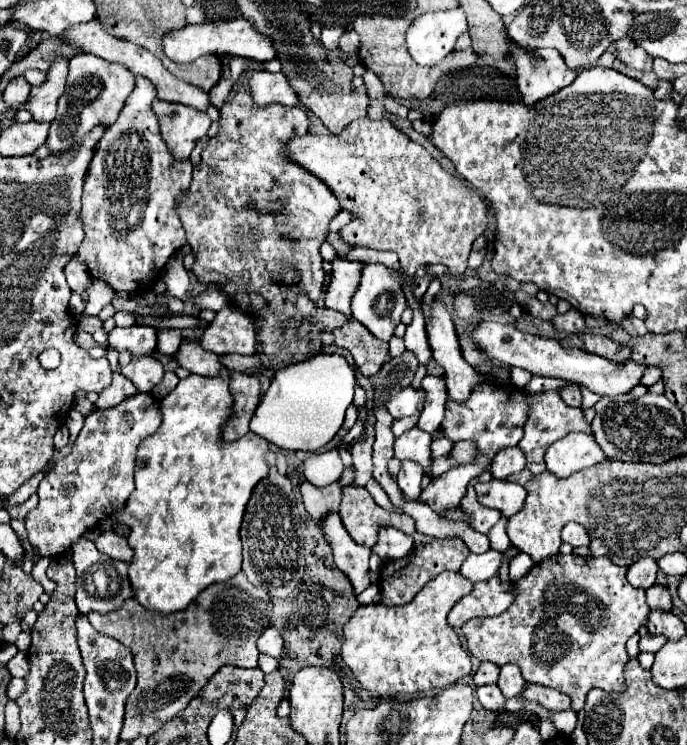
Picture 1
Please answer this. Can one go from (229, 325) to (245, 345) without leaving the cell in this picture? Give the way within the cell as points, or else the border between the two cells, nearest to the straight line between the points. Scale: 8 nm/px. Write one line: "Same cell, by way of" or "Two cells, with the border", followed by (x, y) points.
Same cell, by way of (242, 335)

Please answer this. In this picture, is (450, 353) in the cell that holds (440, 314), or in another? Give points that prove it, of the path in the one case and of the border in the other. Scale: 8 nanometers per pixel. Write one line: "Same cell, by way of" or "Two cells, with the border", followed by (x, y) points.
Same cell, by way of (448, 339)

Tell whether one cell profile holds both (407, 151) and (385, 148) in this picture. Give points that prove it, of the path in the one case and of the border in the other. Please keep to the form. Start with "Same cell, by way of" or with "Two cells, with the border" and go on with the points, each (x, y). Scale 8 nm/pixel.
Same cell, by way of (396, 150)

